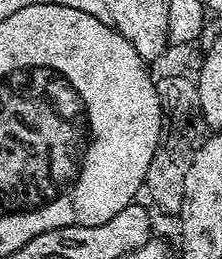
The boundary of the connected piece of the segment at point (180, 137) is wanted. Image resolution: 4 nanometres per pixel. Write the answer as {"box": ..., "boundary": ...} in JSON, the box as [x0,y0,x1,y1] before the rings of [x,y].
{"box":[146,73,205,215],"boundary":[[[171,73],[168,77],[159,77],[155,90],[163,108],[165,132],[159,138],[159,146],[153,155],[153,163],[149,163],[146,185],[155,200],[158,212],[177,215],[181,211],[181,203],[185,199],[185,175],[189,171],[189,163],[193,163],[195,153],[205,137],[203,112],[201,111],[201,95],[198,84],[179,73]]]}

